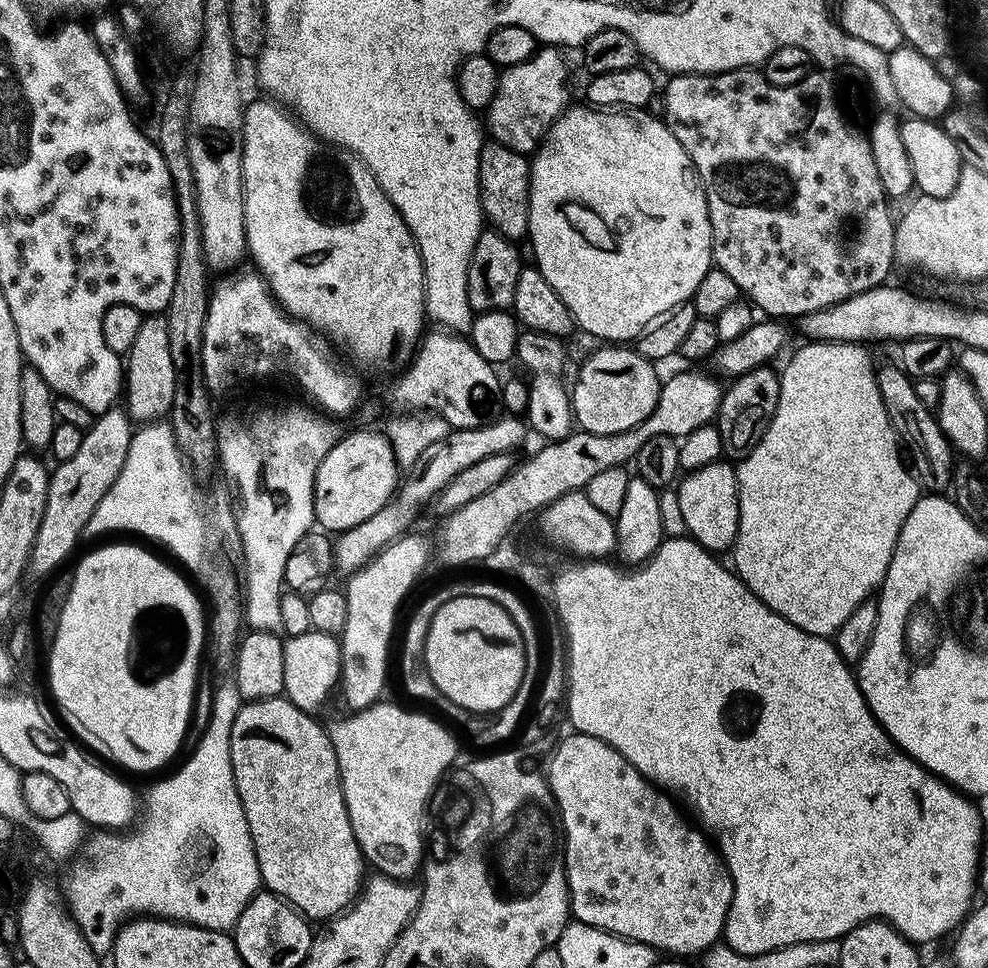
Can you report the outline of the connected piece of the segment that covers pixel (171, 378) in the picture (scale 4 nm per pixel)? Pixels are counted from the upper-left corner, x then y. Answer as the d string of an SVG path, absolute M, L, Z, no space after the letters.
M145 315L138 335L126 354L124 366L124 408L131 421L145 424L163 419L171 411L177 383L178 373L171 357L167 315Z

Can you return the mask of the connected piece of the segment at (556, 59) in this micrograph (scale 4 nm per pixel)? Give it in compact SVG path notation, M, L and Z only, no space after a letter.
M544 46L529 60L500 73L500 85L486 109L486 128L491 139L510 146L510 150L525 154L535 153L548 129L569 107L568 60L556 46Z

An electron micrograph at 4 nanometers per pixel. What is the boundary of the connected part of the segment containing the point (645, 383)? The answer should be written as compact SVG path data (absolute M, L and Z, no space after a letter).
M600 346L593 356L584 360L584 365L576 372L576 381L570 384L572 413L575 423L590 434L618 434L622 430L630 430L638 426L654 410L658 402L662 376L656 373L657 365L653 361L639 356L628 346Z

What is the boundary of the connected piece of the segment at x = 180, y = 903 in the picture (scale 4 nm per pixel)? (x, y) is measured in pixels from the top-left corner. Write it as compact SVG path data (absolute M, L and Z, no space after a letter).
M186 758L182 764L173 776L158 781L149 790L145 800L143 797L142 815L135 827L128 832L132 840L108 840L108 920L116 920L119 924L123 924L133 914L143 914L148 918L163 918L182 924L197 924L200 928L232 930L235 929L242 910L246 910L250 898L262 888L258 858L246 822L244 803L240 800L238 786L234 782L234 766L230 760L194 760L194 758Z

